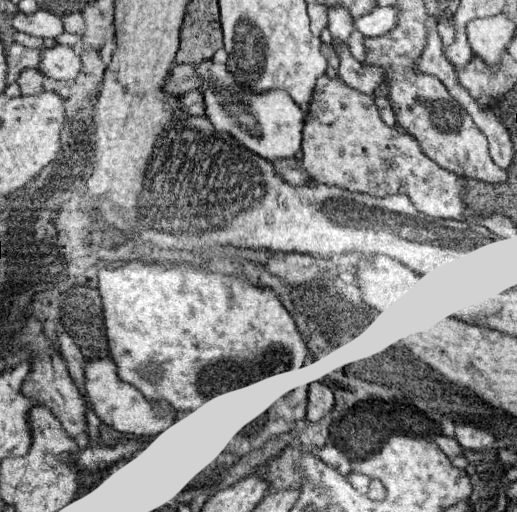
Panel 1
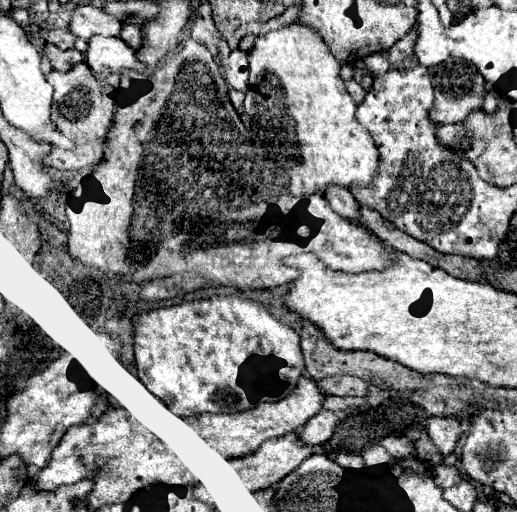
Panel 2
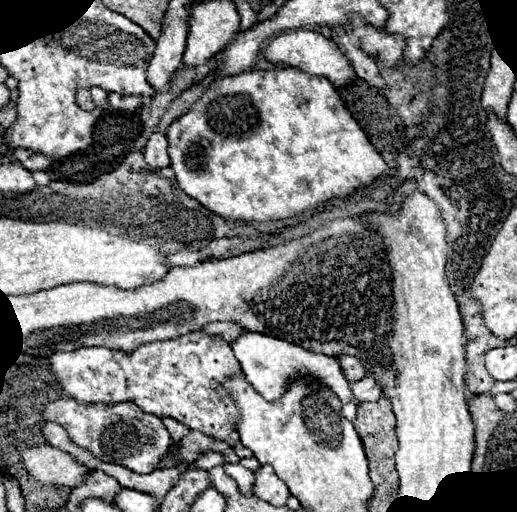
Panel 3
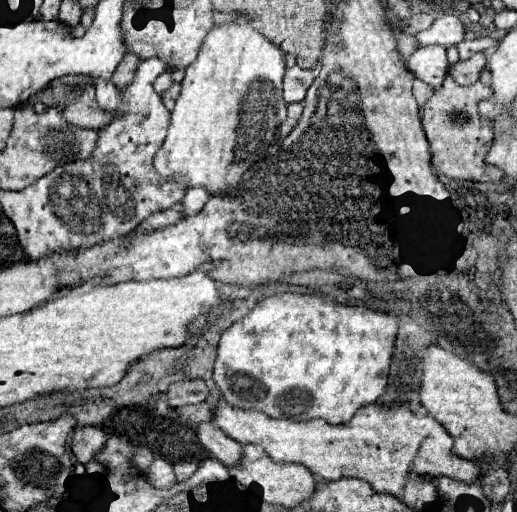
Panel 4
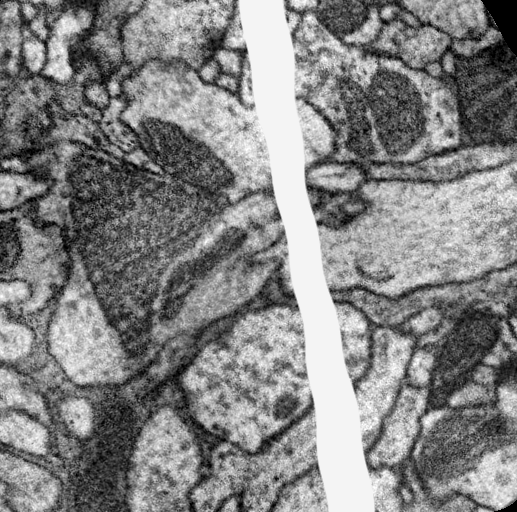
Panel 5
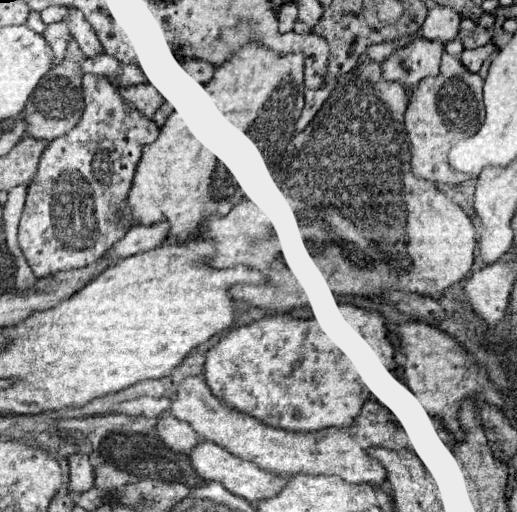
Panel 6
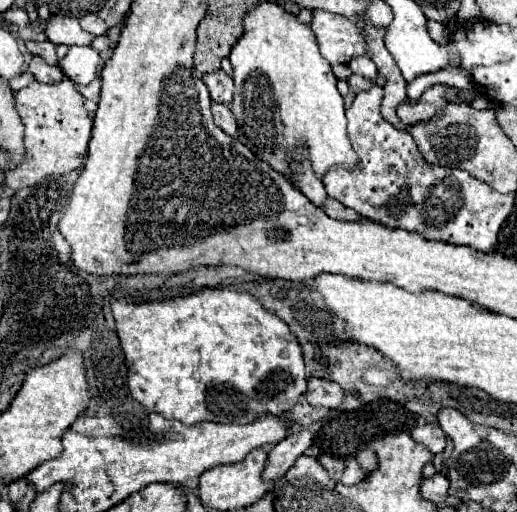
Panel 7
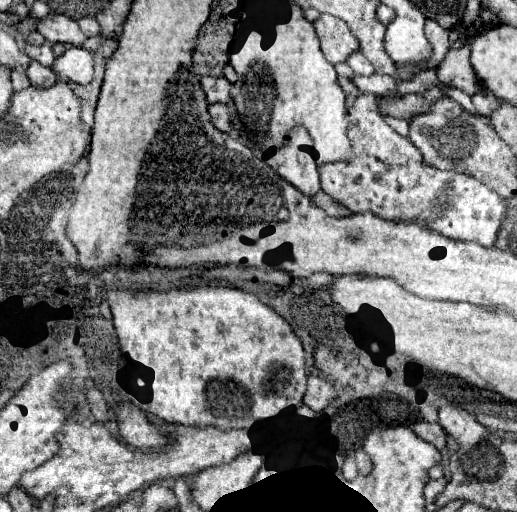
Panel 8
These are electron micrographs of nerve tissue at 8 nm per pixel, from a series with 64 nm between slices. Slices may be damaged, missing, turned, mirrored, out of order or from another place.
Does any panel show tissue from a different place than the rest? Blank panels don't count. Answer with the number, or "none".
none

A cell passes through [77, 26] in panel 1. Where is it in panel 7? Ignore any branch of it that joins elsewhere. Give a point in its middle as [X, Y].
[93, 24]

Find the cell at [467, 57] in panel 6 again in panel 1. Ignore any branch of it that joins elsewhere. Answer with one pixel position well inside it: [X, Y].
[30, 81]

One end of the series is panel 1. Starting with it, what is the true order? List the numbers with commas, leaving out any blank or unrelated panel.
1, 3, 8, 7, 4, 2, 5, 6

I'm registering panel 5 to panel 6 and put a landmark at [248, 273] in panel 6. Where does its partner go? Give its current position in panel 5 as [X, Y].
[245, 267]

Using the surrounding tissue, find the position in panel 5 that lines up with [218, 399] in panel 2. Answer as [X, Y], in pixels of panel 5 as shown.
[283, 408]

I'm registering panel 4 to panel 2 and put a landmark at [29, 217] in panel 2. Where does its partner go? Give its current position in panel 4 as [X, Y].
[504, 231]

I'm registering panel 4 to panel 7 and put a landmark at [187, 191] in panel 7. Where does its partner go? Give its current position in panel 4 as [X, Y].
[329, 191]

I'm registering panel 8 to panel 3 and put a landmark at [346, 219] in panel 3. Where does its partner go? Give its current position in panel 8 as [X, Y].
[164, 258]

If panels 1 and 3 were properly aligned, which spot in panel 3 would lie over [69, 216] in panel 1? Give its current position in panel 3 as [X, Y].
[443, 219]

